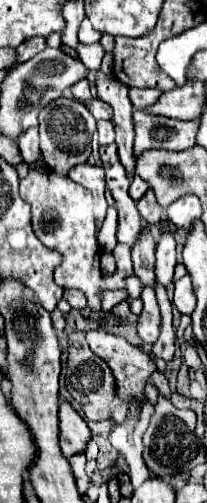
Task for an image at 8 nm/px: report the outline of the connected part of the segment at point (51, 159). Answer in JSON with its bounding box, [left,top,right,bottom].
[40,97,96,175]

